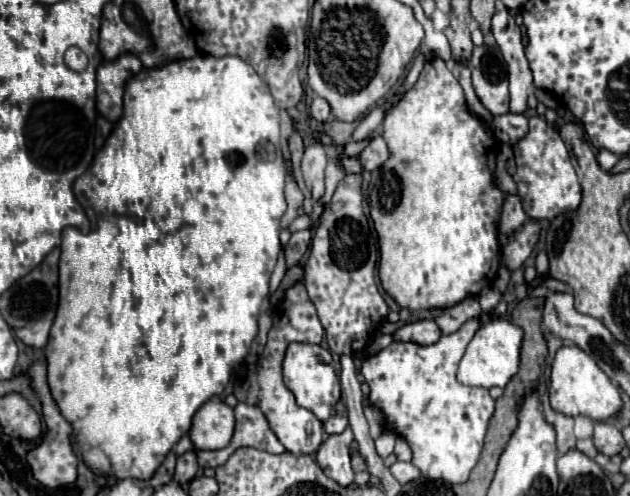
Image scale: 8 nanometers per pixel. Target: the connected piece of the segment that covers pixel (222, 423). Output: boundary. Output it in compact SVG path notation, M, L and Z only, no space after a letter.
M209 400L197 410L197 416L193 416L189 438L195 450L221 450L229 446L233 428L233 408L225 402Z

